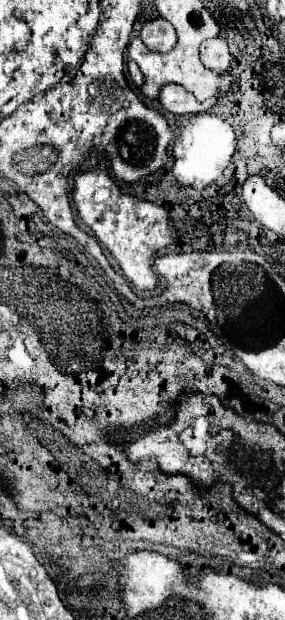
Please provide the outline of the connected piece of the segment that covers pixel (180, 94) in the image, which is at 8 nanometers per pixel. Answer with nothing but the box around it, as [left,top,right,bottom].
[159,84,215,116]

